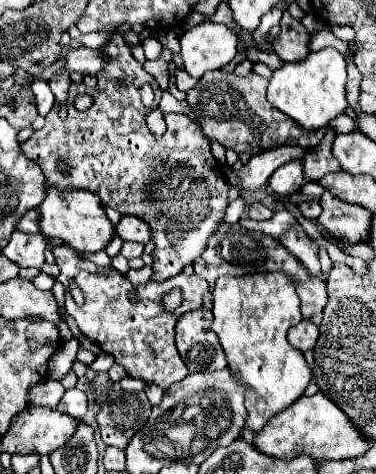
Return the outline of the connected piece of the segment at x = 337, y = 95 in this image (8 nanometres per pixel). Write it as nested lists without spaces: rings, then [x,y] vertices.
[[[325,48],[319,52],[311,52],[305,60],[283,64],[281,68],[273,70],[273,76],[267,86],[267,100],[301,124],[307,130],[319,130],[327,126],[335,116],[343,114],[347,108],[345,100],[345,58],[333,48]]]

